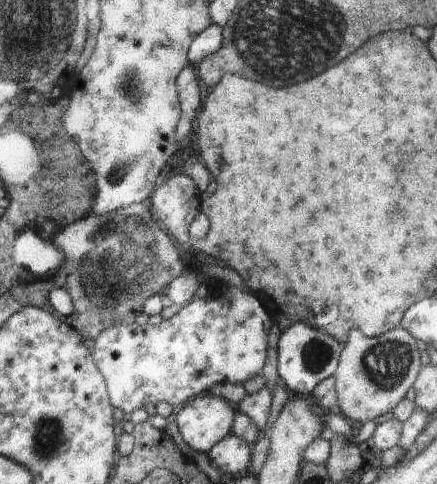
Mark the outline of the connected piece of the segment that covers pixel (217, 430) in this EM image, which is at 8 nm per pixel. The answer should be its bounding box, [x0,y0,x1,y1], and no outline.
[176,395,236,453]

